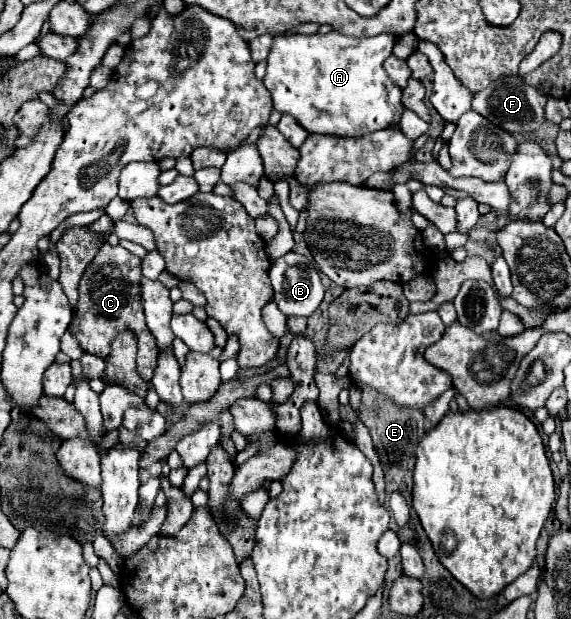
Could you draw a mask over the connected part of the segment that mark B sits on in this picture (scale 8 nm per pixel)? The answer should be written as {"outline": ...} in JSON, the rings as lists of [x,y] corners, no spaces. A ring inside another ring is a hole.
{"outline":[[[289,251],[285,257],[273,261],[271,271],[269,271],[269,277],[271,277],[271,285],[275,289],[273,301],[279,305],[279,309],[287,317],[289,315],[309,317],[319,307],[319,303],[323,301],[325,287],[321,285],[321,279],[319,279],[317,269],[313,267],[313,261],[309,257],[305,257],[305,255],[299,255],[299,253]]]}

